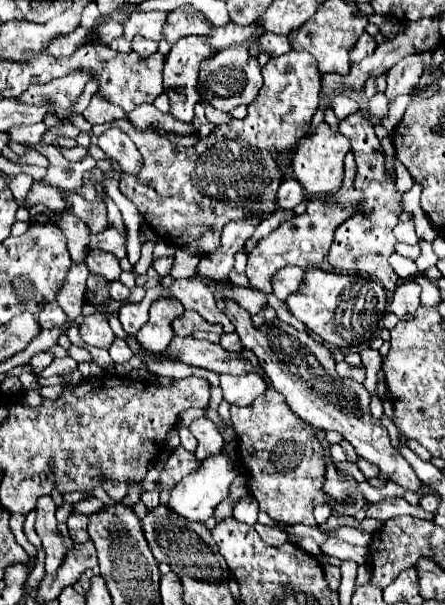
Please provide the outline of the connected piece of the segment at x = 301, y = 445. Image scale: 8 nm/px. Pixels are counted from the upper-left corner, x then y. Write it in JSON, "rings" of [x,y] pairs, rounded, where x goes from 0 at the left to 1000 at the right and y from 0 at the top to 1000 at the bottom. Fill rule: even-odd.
{"rings":[[[613,641],[560,671],[519,671],[519,694],[537,724],[542,760],[560,780],[555,803],[582,830],[582,843],[645,866],[676,863],[685,869],[712,869],[703,840],[712,833],[748,833],[753,826],[726,810],[730,747],[703,707],[672,694],[636,651]]]}

